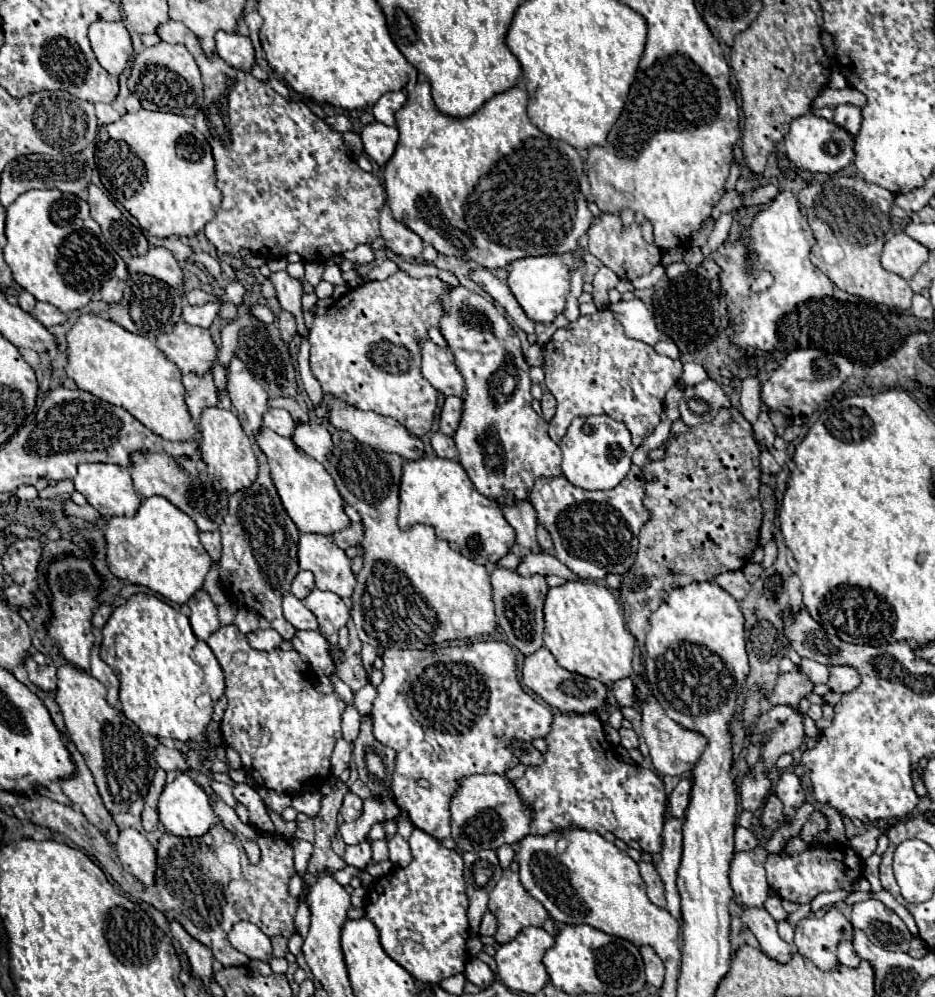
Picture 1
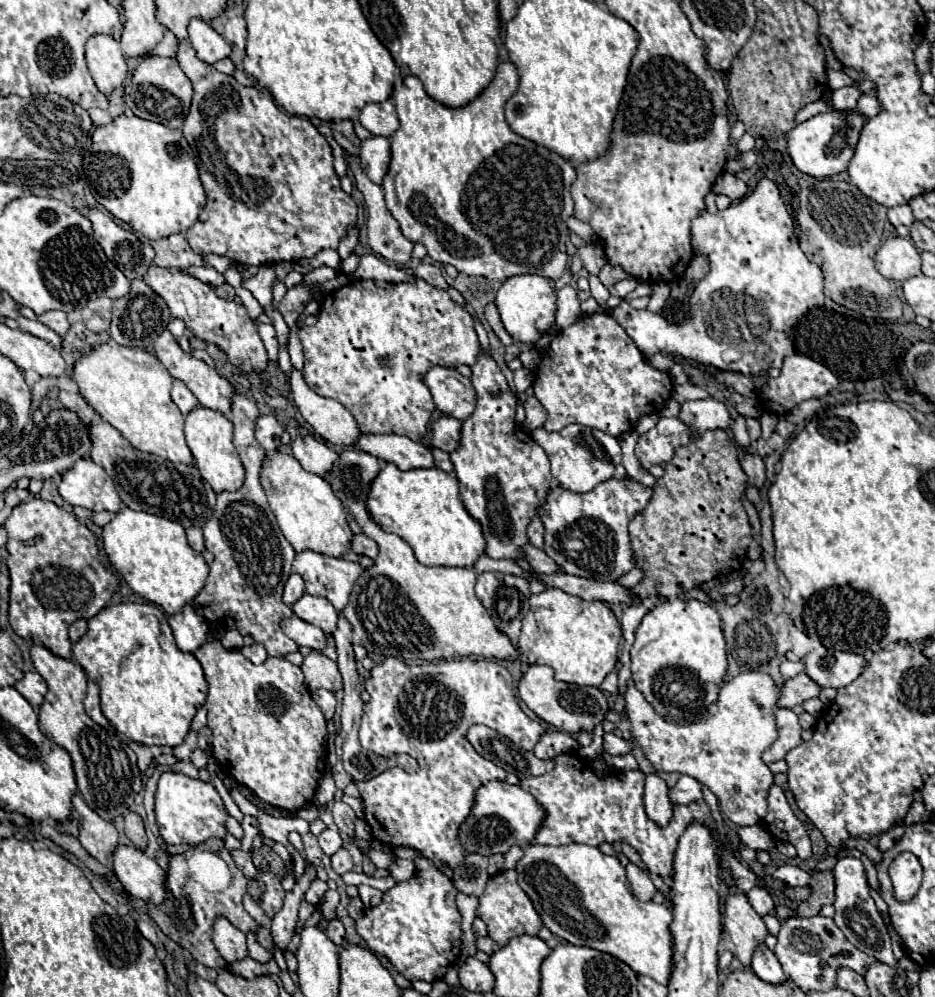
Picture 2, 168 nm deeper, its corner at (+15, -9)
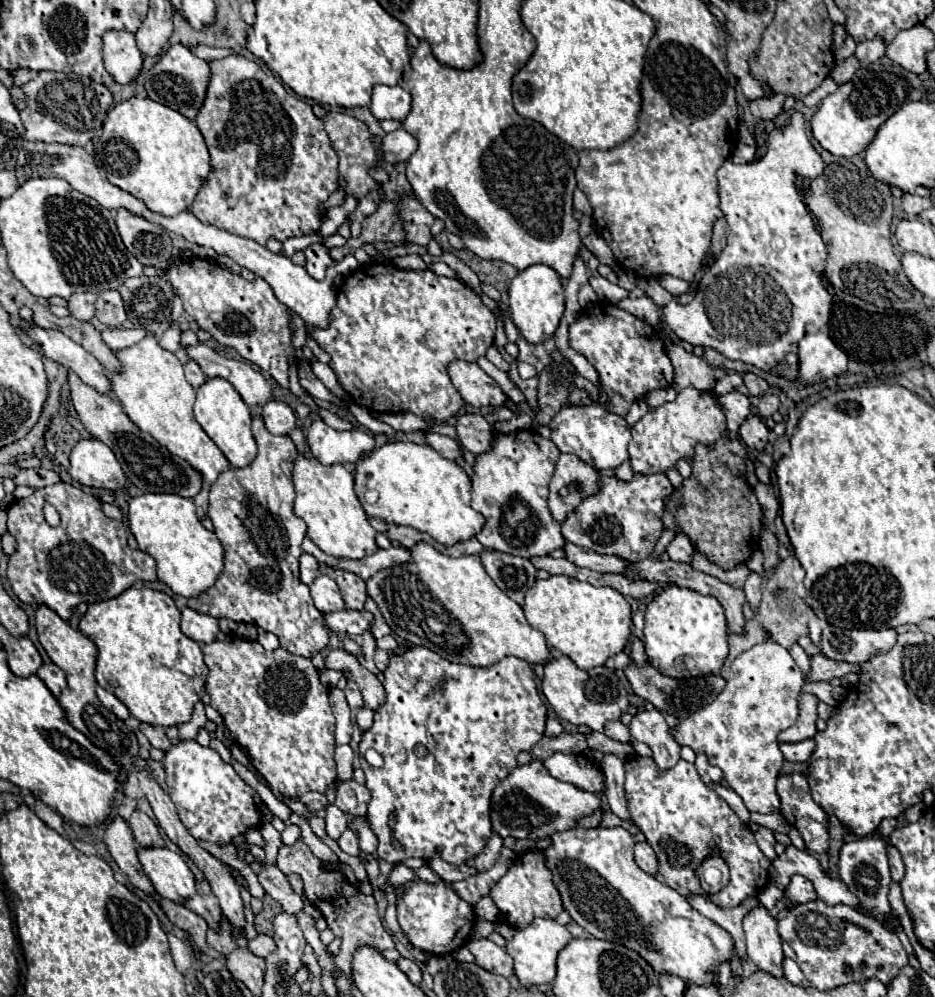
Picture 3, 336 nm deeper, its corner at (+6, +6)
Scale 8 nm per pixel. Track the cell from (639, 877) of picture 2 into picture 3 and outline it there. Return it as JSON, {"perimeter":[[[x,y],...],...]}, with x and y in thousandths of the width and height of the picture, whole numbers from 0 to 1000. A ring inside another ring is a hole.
{"perimeter":[[[692,845],[679,847],[679,865],[690,877],[694,877],[694,879],[703,877],[703,859]]]}

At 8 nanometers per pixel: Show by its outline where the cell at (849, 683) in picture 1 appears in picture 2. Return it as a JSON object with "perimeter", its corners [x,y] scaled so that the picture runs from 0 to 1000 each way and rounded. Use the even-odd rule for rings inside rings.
{"perimeter":[[[875,649],[860,659],[862,677],[866,677],[877,689],[905,689],[909,687],[922,673],[928,669],[928,661],[924,657],[890,653],[883,649]]]}

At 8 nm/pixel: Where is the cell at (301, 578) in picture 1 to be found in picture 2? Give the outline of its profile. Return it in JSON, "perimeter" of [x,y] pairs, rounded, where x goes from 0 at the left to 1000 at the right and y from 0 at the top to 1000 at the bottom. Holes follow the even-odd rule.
{"perimeter":[[[312,575],[312,577],[308,579],[308,583],[306,583],[304,601],[302,601],[302,603],[304,603],[306,607],[312,607],[312,605],[317,605],[323,597],[325,597],[325,581],[323,581],[321,577]]]}

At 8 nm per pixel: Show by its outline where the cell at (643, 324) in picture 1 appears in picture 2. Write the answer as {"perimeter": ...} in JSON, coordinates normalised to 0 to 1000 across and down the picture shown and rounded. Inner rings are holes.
{"perimeter":[[[815,178],[802,196],[774,212],[768,212],[759,192],[753,216],[740,222],[740,248],[757,256],[759,274],[744,286],[732,322],[714,324],[708,316],[676,310],[667,302],[655,318],[691,358],[706,352],[796,376],[836,368],[836,360],[849,350],[845,332],[868,308],[881,306],[881,294],[879,272],[858,254],[830,184]]]}

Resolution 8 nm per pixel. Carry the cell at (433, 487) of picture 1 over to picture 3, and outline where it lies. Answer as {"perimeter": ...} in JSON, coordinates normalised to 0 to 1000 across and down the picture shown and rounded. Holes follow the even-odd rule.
{"perimeter":[[[414,443],[386,457],[382,463],[380,493],[395,518],[457,534],[474,548],[504,542],[519,528],[519,520],[504,510],[504,481],[499,473],[489,463],[470,457],[457,445]]]}

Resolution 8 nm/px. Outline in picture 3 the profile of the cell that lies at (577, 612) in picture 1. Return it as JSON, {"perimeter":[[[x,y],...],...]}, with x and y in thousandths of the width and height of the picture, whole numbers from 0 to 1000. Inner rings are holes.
{"perimeter":[[[609,578],[574,582],[561,598],[559,614],[564,624],[581,634],[585,648],[609,658],[621,672],[645,668],[649,660],[668,650],[675,638],[675,610],[666,596],[651,588],[639,590]]]}

